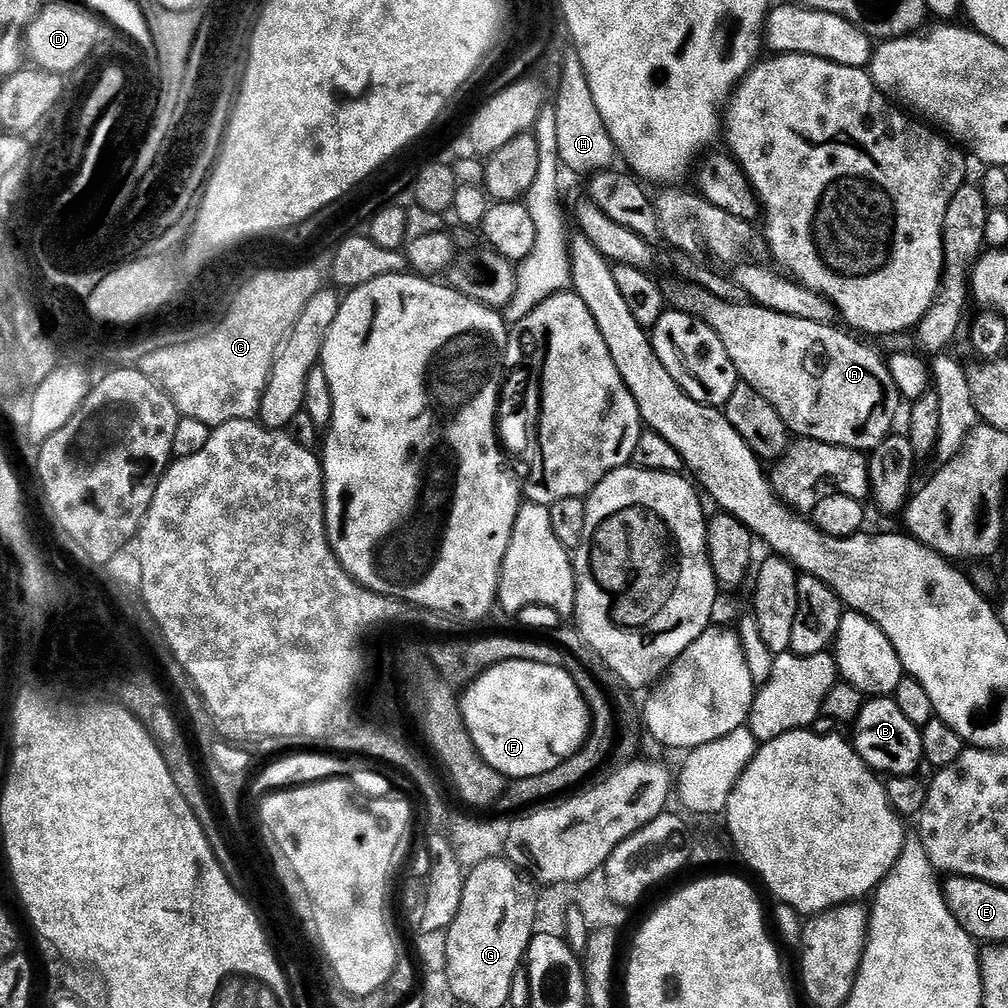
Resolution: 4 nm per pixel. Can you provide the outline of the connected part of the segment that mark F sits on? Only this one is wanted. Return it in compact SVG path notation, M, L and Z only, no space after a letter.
M511 660L485 669L467 685L459 697L461 717L480 757L494 770L513 781L546 774L566 758L579 751L588 736L588 704L582 698L572 675L558 666L542 662Z

